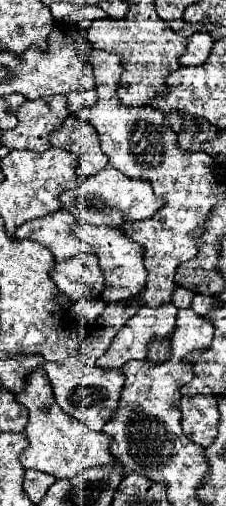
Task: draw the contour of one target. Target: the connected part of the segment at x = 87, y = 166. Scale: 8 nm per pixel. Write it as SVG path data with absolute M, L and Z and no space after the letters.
M68 115L62 125L50 133L50 143L68 149L78 157L76 175L80 179L98 173L108 163L108 157L100 151L100 141L94 127L82 119L70 119Z

